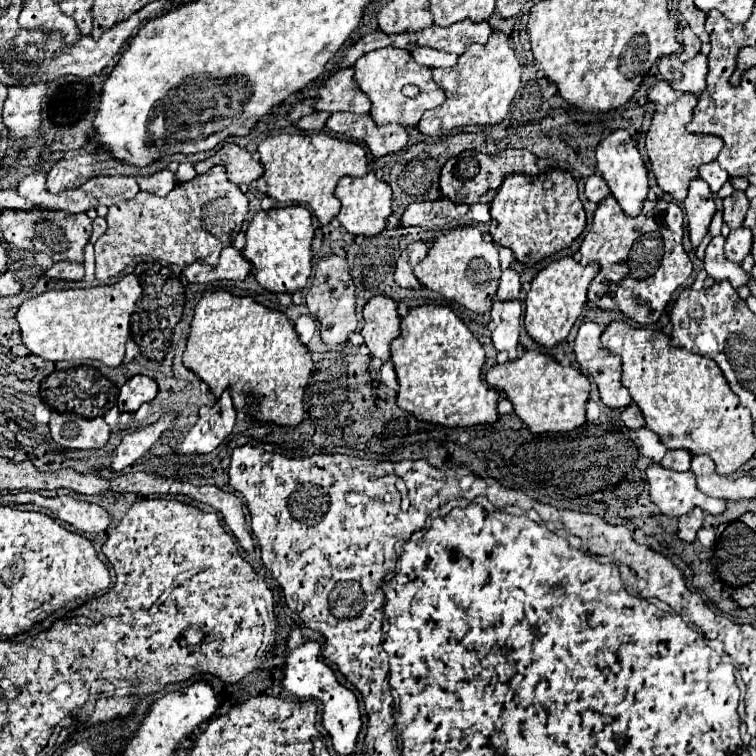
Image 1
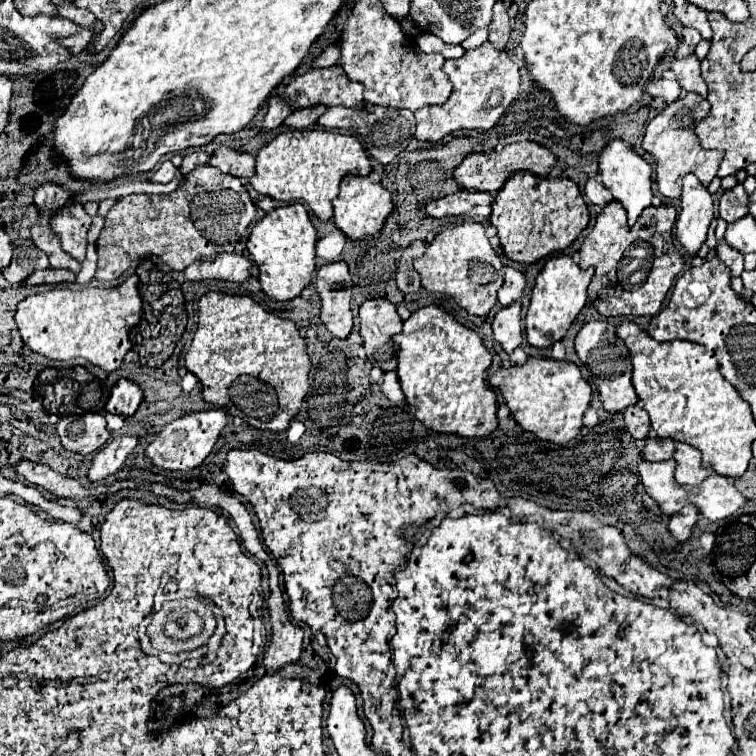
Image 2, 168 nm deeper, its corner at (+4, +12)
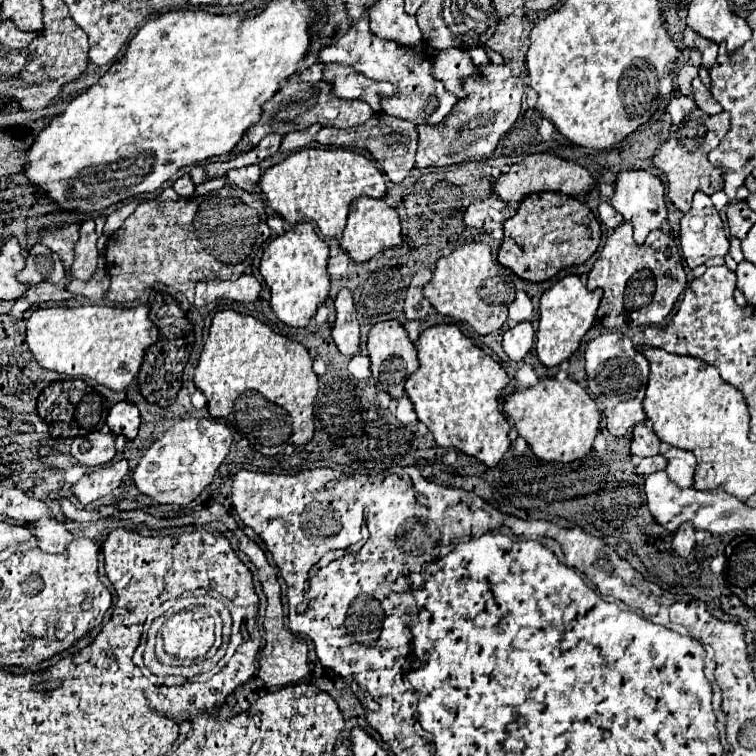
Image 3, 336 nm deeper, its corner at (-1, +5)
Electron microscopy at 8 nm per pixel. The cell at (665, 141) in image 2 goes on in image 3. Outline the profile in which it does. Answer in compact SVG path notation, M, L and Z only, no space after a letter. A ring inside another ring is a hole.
M694 109L680 125L678 131L656 151L652 163L668 179L668 197L682 213L688 213L692 207L692 197L696 191L712 195L724 189L722 171L708 161L708 153L720 145L724 135L730 131L730 113L722 111L720 115L706 115L700 109Z

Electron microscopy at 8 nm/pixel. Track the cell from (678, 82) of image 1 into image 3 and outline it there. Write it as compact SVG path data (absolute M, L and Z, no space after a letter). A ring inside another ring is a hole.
M696 77L694 81L692 81L692 87L694 87L694 101L696 101L696 105L704 111L704 113L708 113L708 115L716 115L716 113L722 113L724 109L714 101L714 97L712 97L712 93L704 87L704 83L700 81L700 77Z

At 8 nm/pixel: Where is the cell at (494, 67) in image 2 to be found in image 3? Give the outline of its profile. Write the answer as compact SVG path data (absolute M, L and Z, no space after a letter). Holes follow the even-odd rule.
M486 65L478 67L472 79L464 85L468 91L466 99L460 99L444 123L436 127L420 125L418 131L418 149L416 149L416 167L448 167L466 161L488 159L500 137L512 129L520 113L520 99L524 93L524 83L520 77L514 77L508 65Z

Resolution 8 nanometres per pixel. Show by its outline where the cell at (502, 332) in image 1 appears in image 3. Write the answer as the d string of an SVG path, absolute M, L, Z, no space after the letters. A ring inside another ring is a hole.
M530 323L512 325L502 339L502 347L512 361L522 361L526 353L532 349L532 343L534 343L534 329Z

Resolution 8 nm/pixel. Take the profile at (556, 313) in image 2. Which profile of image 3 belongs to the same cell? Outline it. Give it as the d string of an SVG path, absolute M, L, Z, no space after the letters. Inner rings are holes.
M566 275L564 279L556 281L548 291L544 291L540 299L540 327L536 335L536 355L544 367L560 365L562 361L570 359L570 355L580 347L582 337L596 321L600 299L602 291L588 291L576 275Z

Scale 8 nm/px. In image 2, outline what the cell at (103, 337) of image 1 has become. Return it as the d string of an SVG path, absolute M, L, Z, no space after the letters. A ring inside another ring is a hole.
M133 274L113 288L55 288L27 296L19 302L15 312L15 322L23 342L33 352L47 358L71 360L81 356L107 372L117 370L131 348L129 330L141 320L141 296L137 292L137 282L137 274Z

